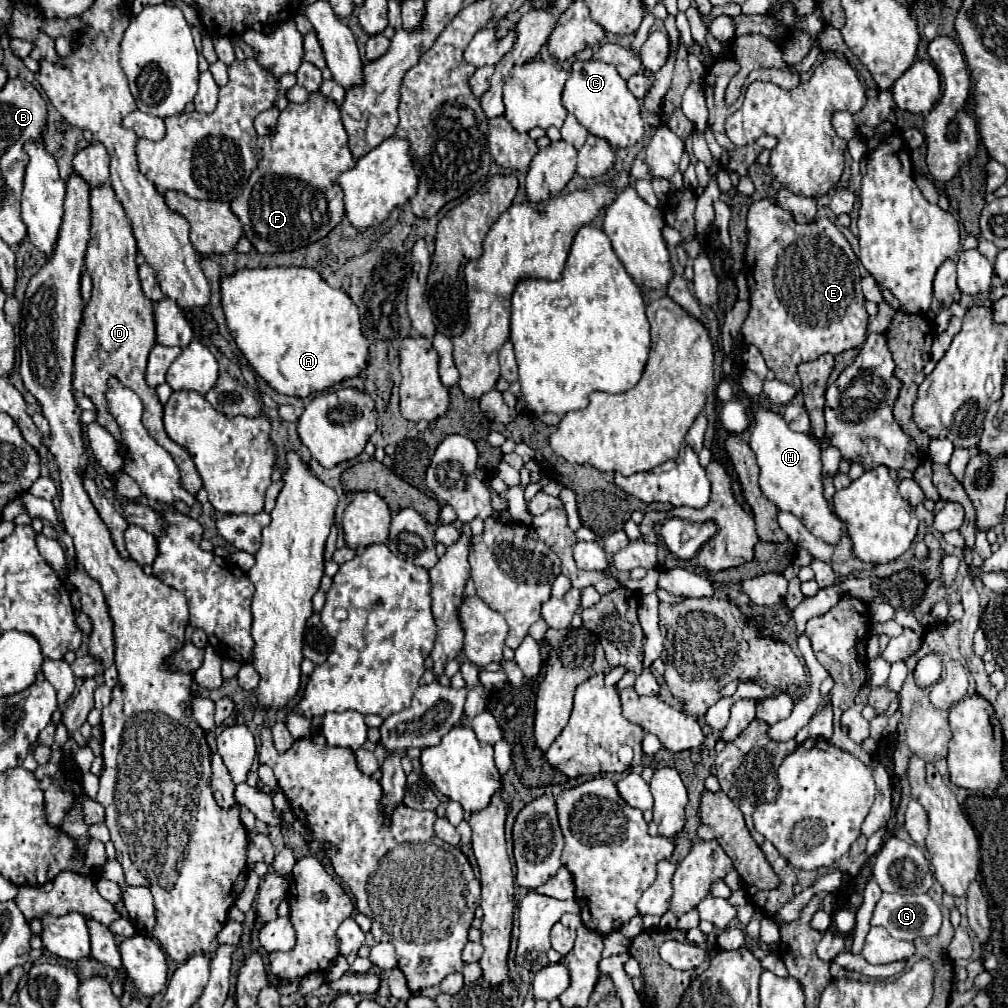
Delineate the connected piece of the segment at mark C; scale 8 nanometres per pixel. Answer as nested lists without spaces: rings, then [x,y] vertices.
[[[575,60],[569,80],[565,84],[563,90],[563,106],[567,108],[569,114],[577,116],[577,120],[595,136],[601,136],[605,140],[611,142],[611,146],[615,148],[629,148],[633,144],[637,144],[643,138],[645,132],[645,122],[641,118],[641,106],[639,100],[631,94],[631,90],[627,88],[627,82],[619,76],[617,68],[607,64],[607,62],[599,62],[599,60]]]

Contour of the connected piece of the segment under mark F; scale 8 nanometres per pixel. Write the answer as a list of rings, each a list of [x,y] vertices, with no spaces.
[[[313,92],[303,104],[287,104],[287,108],[281,110],[275,134],[257,138],[257,154],[259,154],[259,166],[251,174],[243,194],[231,202],[231,208],[239,216],[245,236],[259,252],[275,254],[275,252],[297,250],[301,246],[321,240],[341,222],[345,212],[343,212],[343,190],[339,188],[337,176],[345,170],[351,170],[355,166],[355,158],[351,156],[351,150],[347,146],[347,132],[341,124],[339,106],[333,100],[329,100],[321,92]]]

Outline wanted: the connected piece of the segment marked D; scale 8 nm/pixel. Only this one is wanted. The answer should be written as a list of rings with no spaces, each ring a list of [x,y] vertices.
[[[109,184],[91,188],[91,240],[85,256],[85,270],[93,280],[93,294],[83,310],[83,324],[79,328],[79,338],[75,346],[75,374],[73,390],[83,392],[97,406],[97,422],[105,426],[121,444],[121,432],[113,416],[105,406],[107,380],[117,376],[127,388],[131,388],[143,402],[143,424],[149,434],[175,458],[181,470],[181,484],[185,490],[195,494],[201,488],[201,476],[185,448],[175,444],[163,428],[163,406],[151,386],[147,386],[143,376],[143,366],[147,356],[155,346],[155,322],[153,322],[153,302],[145,298],[141,282],[137,276],[137,244],[131,232],[131,224],[123,212],[123,206],[115,198]]]

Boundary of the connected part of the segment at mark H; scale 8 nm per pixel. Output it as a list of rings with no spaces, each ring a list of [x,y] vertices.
[[[751,404],[753,426],[751,426],[751,450],[757,454],[757,464],[761,468],[759,486],[765,498],[769,498],[779,510],[795,514],[803,526],[821,538],[823,542],[837,546],[839,540],[847,534],[847,522],[831,510],[829,502],[823,496],[821,482],[821,448],[809,434],[793,432],[787,422],[759,404]]]

